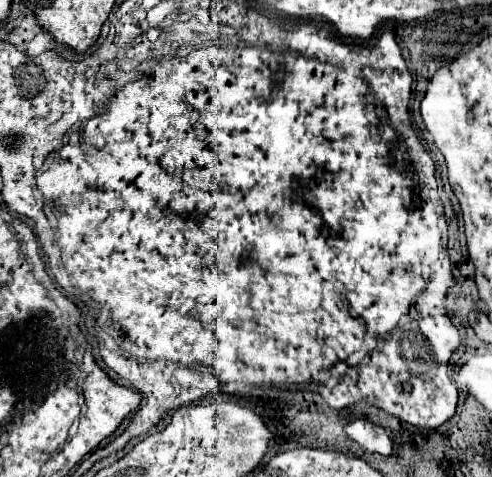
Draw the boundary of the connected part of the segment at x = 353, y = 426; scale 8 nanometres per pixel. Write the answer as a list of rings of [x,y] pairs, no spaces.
[[[353,420],[345,426],[345,432],[349,438],[359,442],[367,452],[379,452],[383,456],[389,456],[393,451],[393,443],[389,433],[379,424],[371,424],[367,420]]]

